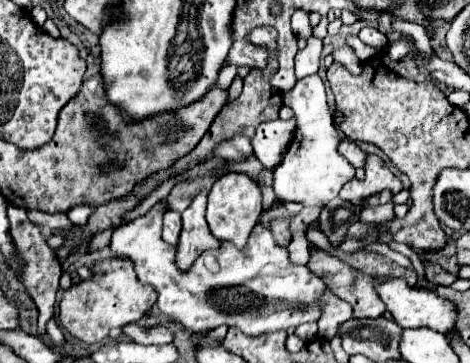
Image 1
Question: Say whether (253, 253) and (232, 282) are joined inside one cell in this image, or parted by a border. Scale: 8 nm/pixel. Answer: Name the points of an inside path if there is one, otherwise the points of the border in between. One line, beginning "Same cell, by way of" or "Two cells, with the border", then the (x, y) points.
Same cell, by way of (250, 269)

